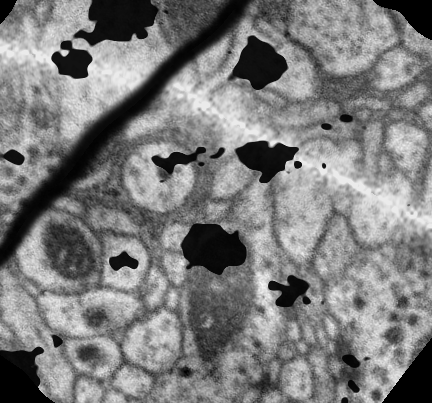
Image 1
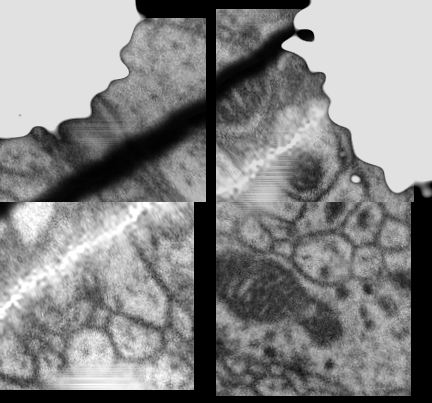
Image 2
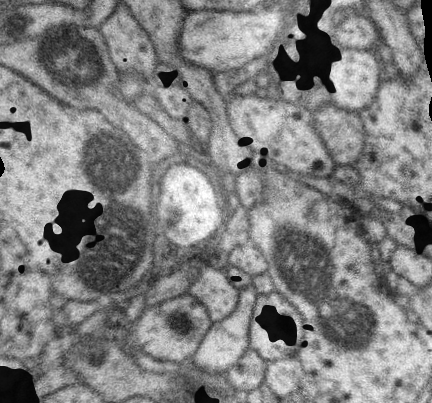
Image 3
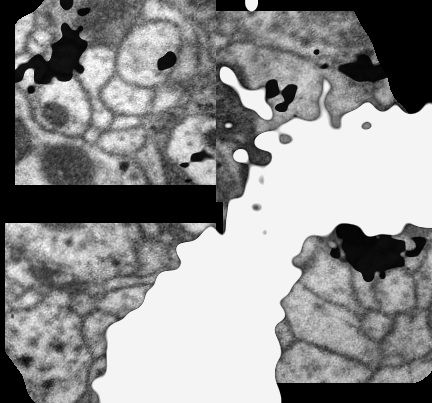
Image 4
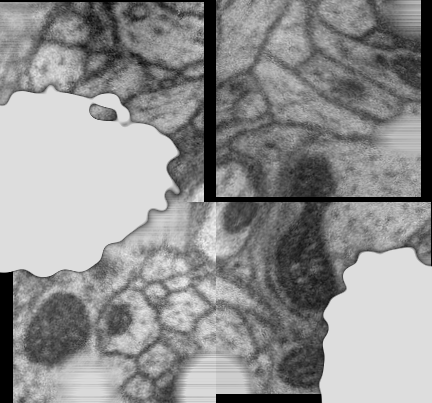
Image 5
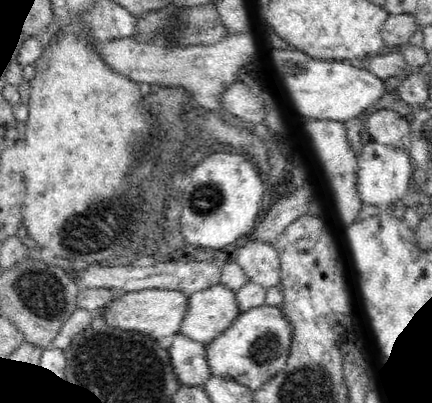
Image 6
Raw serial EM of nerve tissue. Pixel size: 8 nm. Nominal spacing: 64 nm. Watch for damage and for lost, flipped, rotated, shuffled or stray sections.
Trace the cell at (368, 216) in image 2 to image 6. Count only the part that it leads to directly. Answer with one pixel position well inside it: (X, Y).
(188, 352)

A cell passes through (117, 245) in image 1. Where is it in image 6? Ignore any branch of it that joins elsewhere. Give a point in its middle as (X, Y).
(213, 314)

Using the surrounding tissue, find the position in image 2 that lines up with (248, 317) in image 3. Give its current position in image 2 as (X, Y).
(308, 231)

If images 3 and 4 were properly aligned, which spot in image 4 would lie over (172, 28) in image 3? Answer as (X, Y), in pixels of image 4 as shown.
(295, 313)

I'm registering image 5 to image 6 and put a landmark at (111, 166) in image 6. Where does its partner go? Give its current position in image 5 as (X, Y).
(334, 215)

